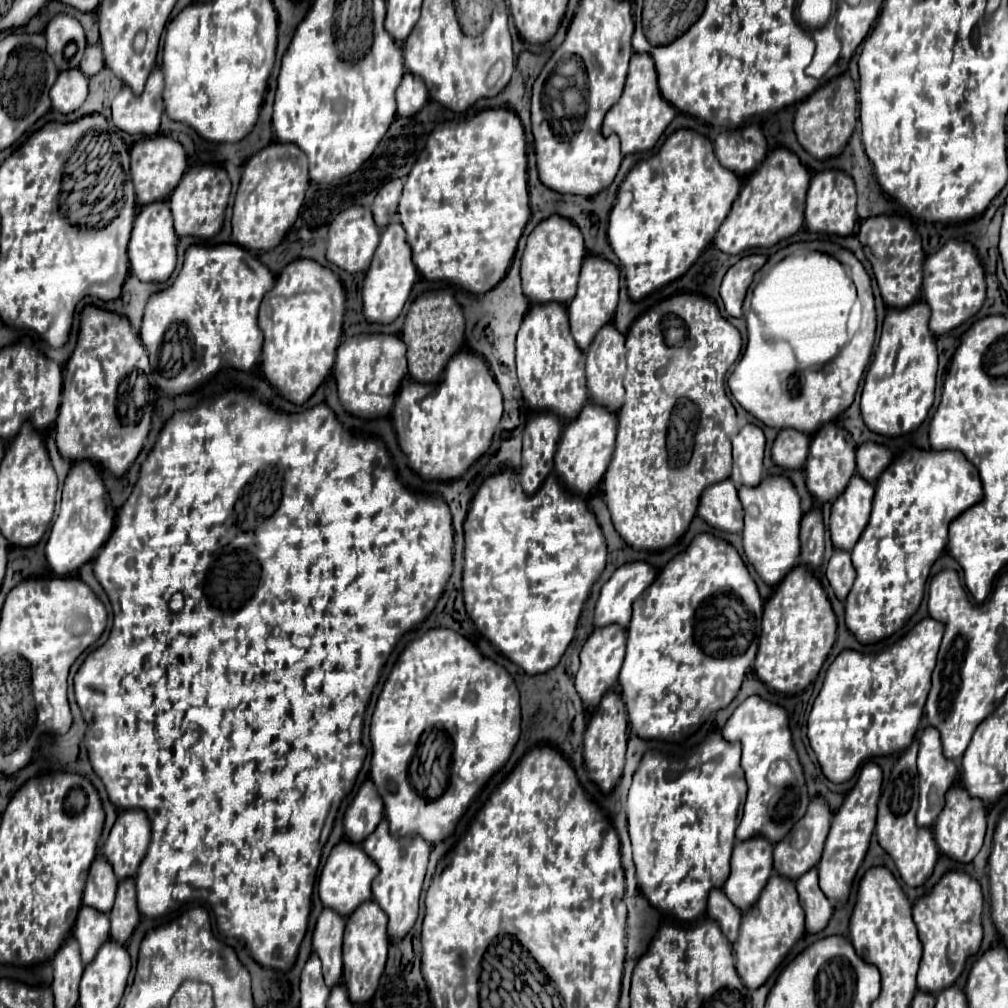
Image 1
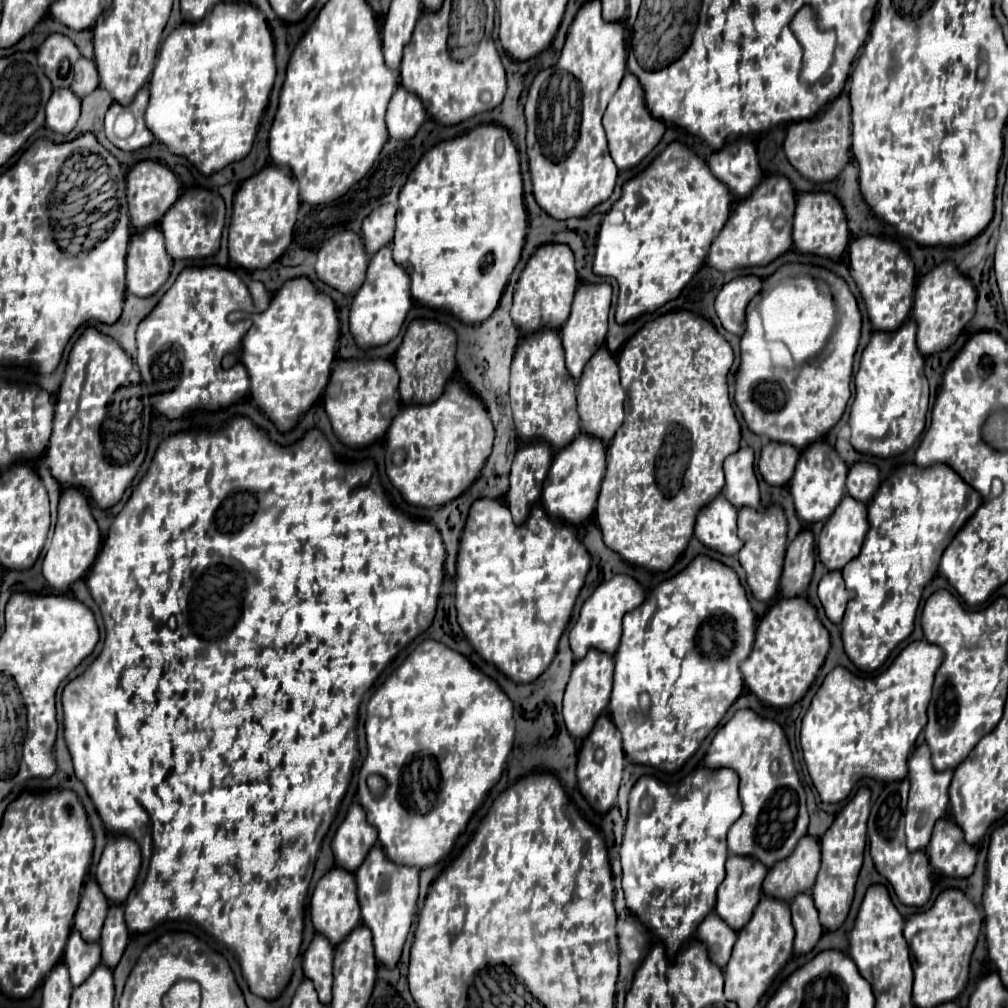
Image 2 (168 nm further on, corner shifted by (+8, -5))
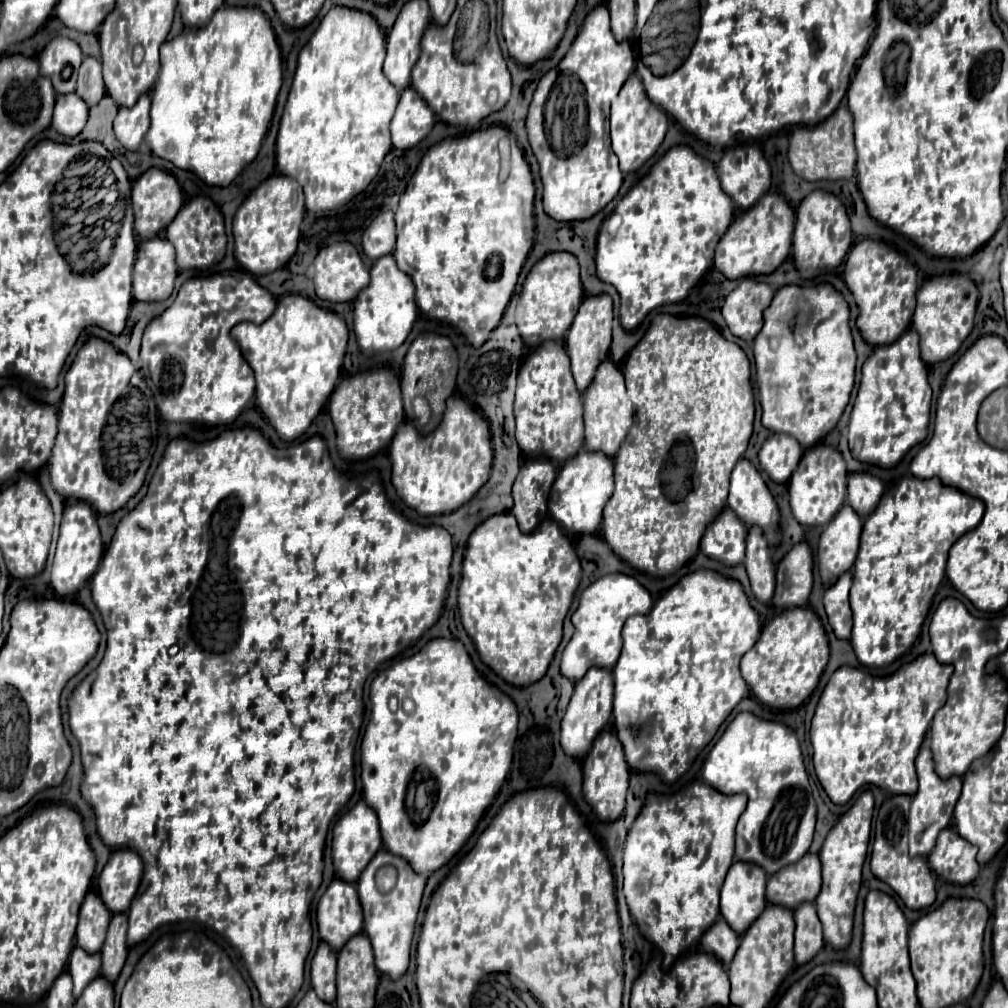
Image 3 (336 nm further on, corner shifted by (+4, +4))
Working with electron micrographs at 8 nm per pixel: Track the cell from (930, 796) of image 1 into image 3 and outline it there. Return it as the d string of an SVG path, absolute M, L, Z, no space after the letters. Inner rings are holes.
M923 746L919 750L915 766L917 766L917 776L919 776L919 788L913 794L909 820L907 820L907 824L909 824L909 854L911 856L927 856L935 846L935 838L937 838L939 830L943 830L945 826L951 824L953 808L955 808L955 802L961 794L961 778L959 776L941 778L935 772L933 754L927 746Z

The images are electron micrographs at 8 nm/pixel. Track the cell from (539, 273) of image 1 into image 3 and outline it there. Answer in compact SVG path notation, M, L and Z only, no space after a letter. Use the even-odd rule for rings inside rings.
M551 252L543 256L527 274L517 300L515 322L523 342L535 348L545 340L561 340L569 330L583 296L577 258L571 252Z

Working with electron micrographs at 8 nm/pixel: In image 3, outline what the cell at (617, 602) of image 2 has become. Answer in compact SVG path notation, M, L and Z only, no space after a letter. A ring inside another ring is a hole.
M619 572L605 574L597 582L593 582L589 588L585 588L579 600L579 608L571 616L575 634L569 640L567 648L563 650L563 660L561 660L563 676L575 682L583 678L583 674L591 666L613 668L621 654L621 646L623 646L621 628L625 620L633 614L647 614L651 606L653 606L651 594L633 576L627 576L627 574L619 574Z

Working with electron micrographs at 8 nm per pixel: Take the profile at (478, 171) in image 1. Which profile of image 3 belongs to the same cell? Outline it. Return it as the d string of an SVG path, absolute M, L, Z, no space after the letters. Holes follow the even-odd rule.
M489 126L461 138L445 138L431 146L419 162L395 212L397 248L393 256L397 266L413 278L419 310L431 318L455 324L473 346L481 346L489 338L489 332L499 324L515 290L523 262L533 246L533 198L535 186L529 164L525 162L513 134L503 126ZM505 136L511 140L511 162L507 170L501 166L497 148L497 142ZM489 262L491 268L499 268L497 278L487 278L485 268Z

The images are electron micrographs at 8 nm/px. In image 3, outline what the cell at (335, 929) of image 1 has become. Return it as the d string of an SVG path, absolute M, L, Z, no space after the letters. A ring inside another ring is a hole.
M321 942L311 960L311 986L323 1002L335 1002L335 964L337 954L327 942Z

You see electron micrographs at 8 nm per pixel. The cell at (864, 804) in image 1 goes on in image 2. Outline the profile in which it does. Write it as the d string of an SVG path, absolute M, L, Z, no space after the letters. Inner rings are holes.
M861 787L857 795L843 807L843 811L835 817L833 825L821 837L821 871L817 875L811 897L819 911L819 921L825 931L835 931L847 919L853 895L855 881L863 863L865 851L865 833L867 833L867 817L869 817L869 789Z

